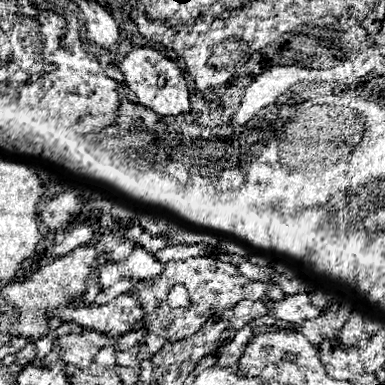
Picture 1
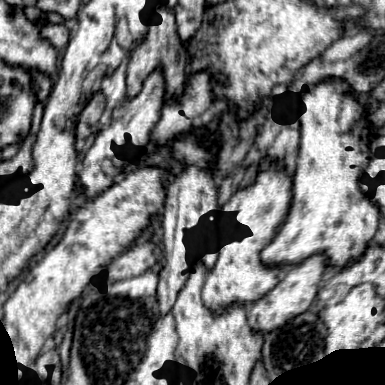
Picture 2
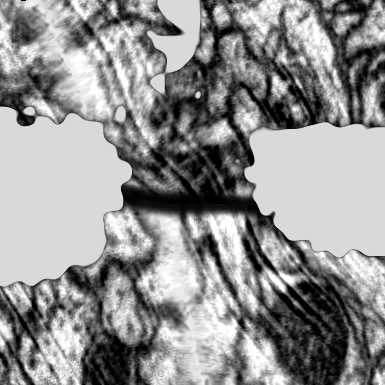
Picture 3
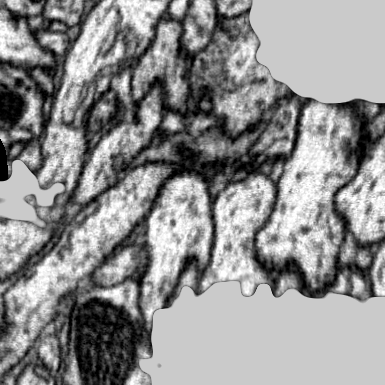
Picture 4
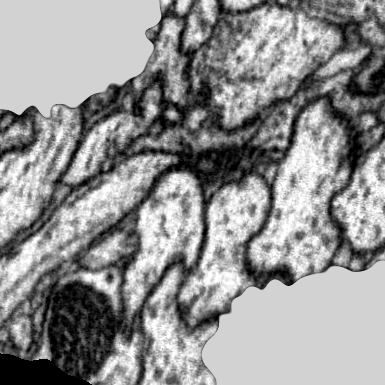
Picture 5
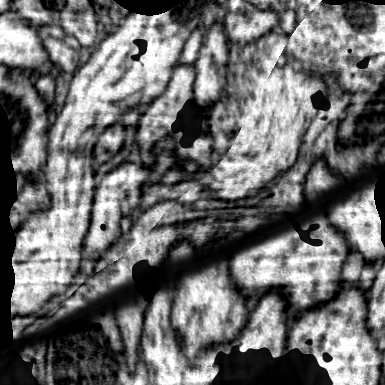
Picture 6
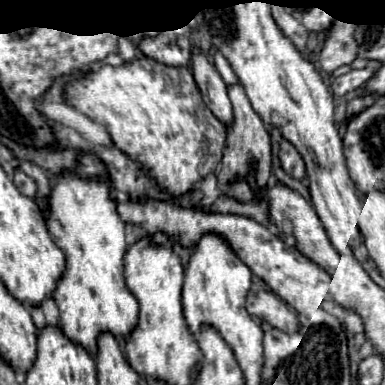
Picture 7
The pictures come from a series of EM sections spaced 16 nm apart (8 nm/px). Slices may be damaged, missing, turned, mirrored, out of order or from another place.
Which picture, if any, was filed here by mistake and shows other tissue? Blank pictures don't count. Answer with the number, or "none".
1

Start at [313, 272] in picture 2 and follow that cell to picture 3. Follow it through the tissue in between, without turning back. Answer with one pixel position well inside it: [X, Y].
[120, 313]

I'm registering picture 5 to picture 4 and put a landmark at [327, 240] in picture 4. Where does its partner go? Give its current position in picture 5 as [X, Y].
[323, 245]

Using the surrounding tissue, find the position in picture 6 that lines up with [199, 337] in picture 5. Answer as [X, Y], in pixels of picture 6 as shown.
[199, 367]

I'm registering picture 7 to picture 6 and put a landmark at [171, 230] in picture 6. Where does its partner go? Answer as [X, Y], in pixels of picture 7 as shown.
[220, 220]

